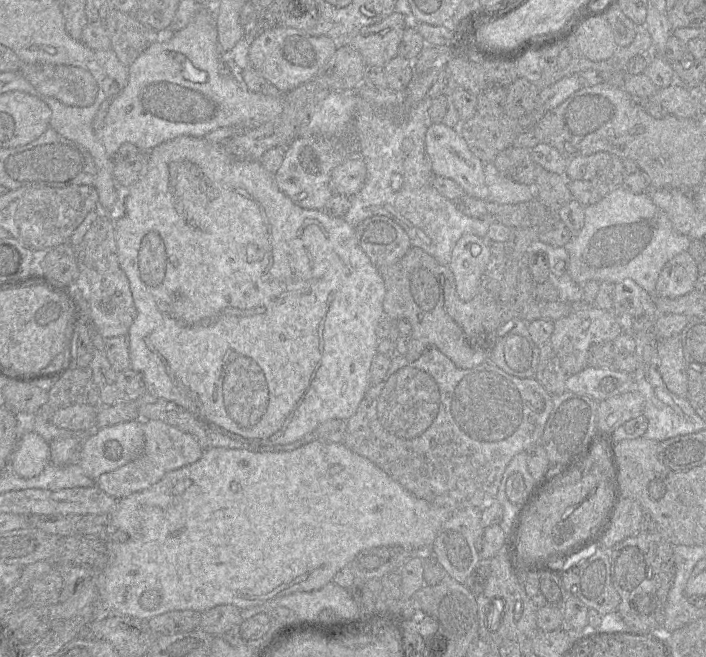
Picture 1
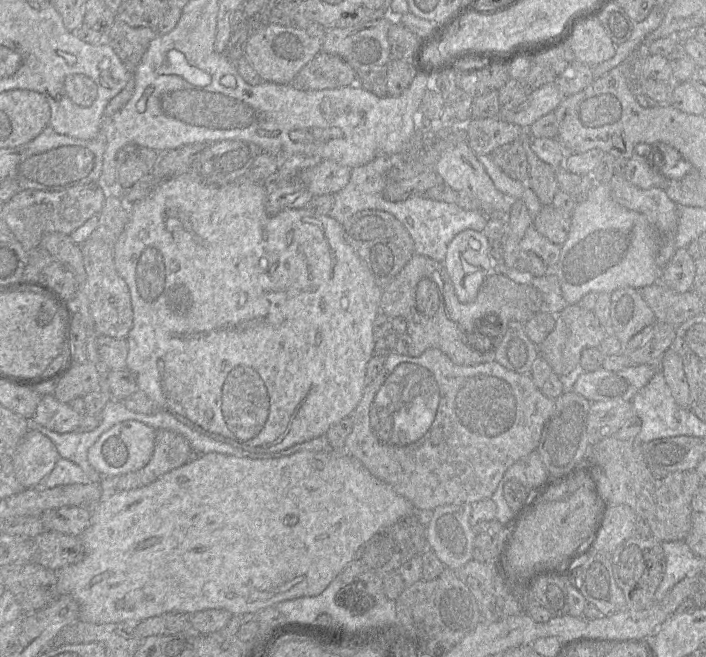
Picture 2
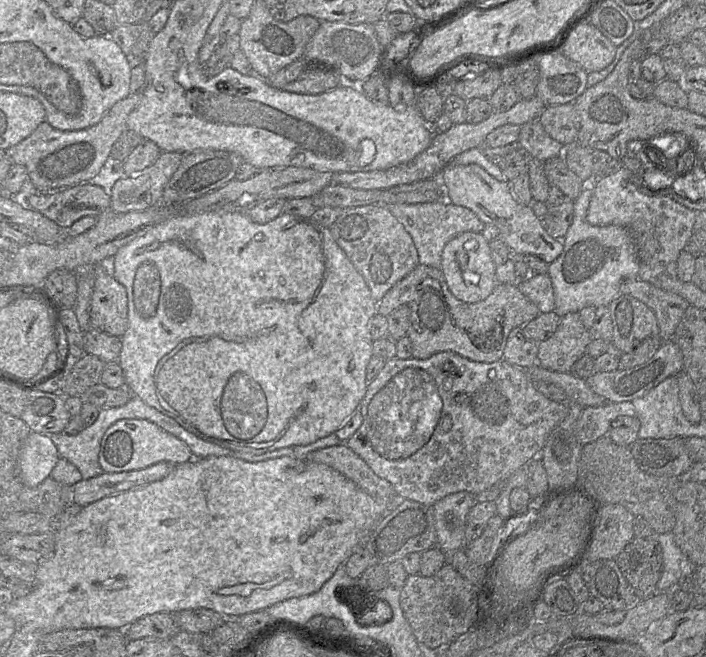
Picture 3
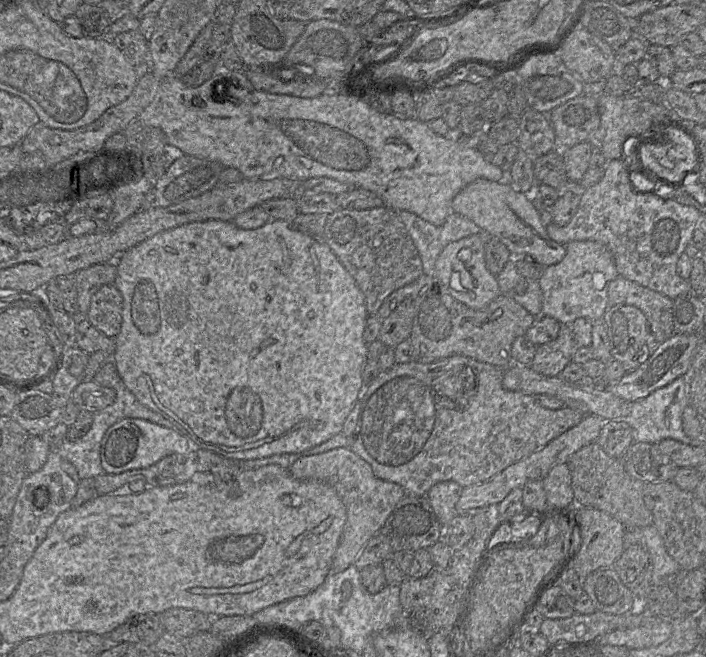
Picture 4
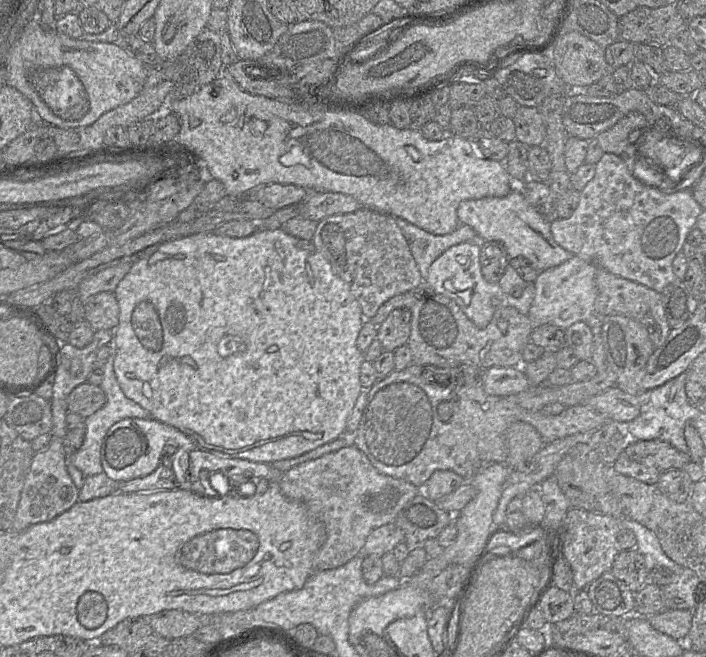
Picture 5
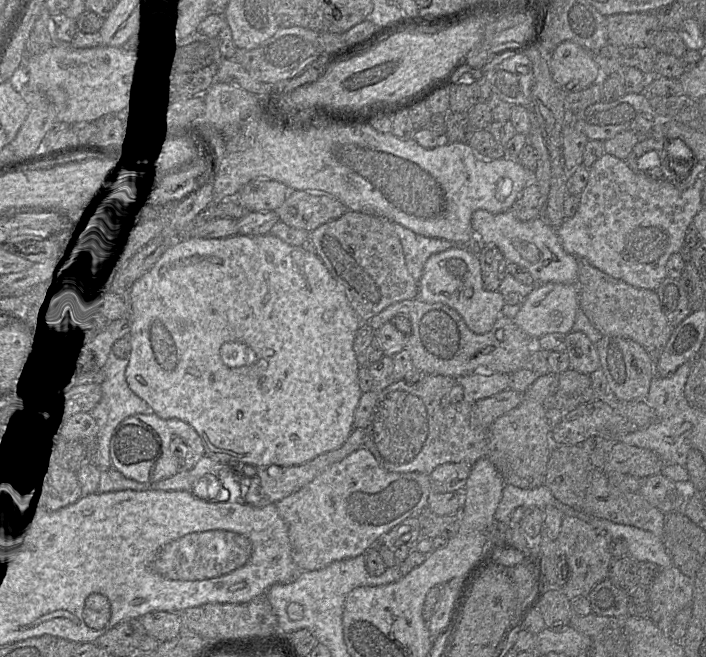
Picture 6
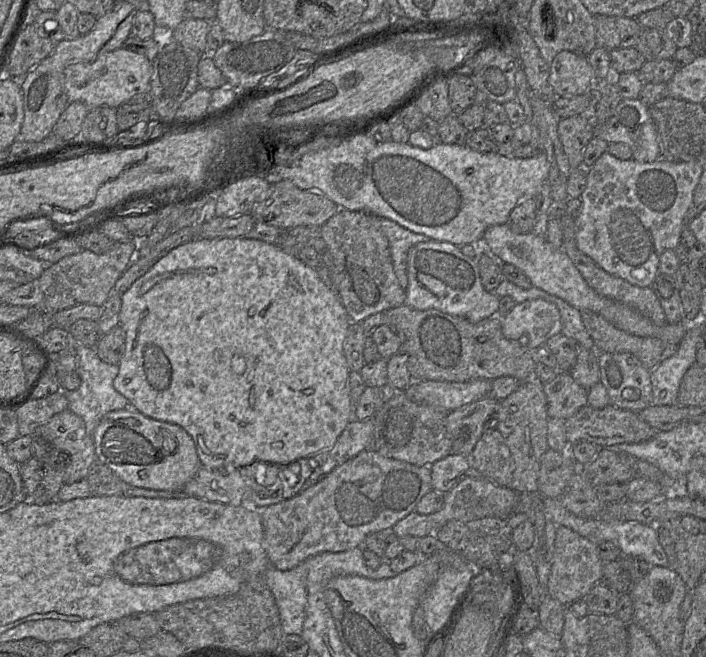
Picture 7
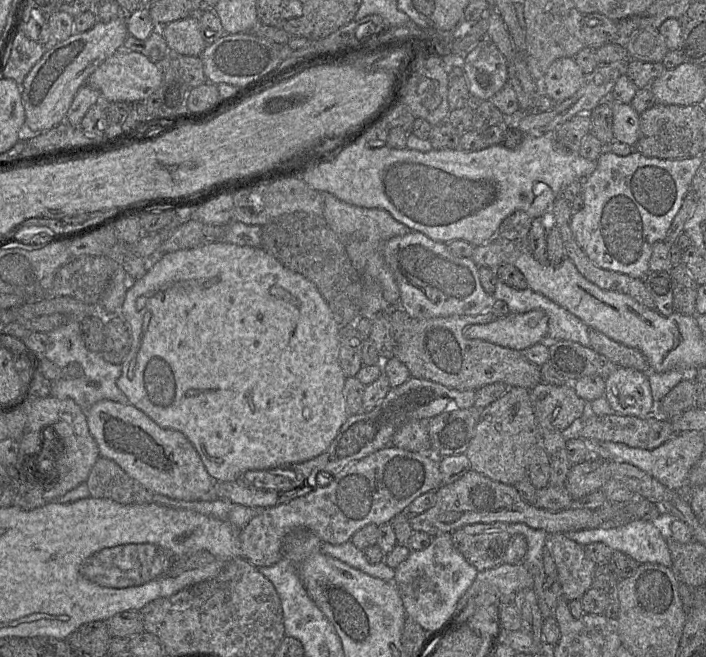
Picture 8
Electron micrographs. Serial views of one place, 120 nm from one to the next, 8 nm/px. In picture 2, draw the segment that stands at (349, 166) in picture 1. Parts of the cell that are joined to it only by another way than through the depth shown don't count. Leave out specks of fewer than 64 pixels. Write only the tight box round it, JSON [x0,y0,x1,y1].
[298,160,351,196]

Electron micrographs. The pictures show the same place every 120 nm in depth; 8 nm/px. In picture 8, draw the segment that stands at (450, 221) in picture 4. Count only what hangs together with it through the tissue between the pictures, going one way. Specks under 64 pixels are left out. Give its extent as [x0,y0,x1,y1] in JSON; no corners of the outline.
[322,193,415,306]

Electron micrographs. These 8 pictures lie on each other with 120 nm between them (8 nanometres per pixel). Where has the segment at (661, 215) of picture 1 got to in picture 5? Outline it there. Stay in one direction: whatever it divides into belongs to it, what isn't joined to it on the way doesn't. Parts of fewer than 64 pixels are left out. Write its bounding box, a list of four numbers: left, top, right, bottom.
[527,256,597,330]

